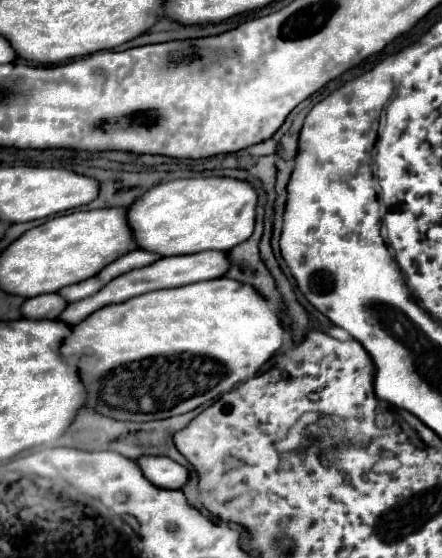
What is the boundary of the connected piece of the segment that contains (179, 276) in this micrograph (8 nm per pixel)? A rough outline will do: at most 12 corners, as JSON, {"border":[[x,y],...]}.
{"border":[[226,252],[170,256],[114,278],[70,302],[60,320],[78,324],[134,296],[222,278]]}

